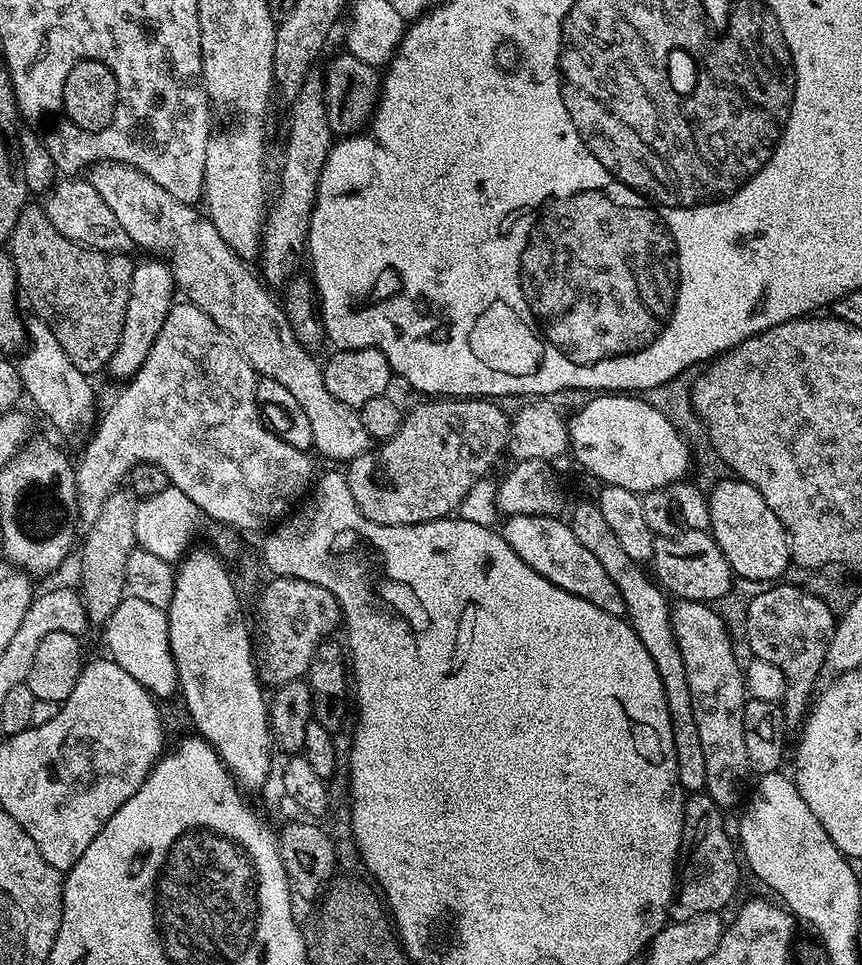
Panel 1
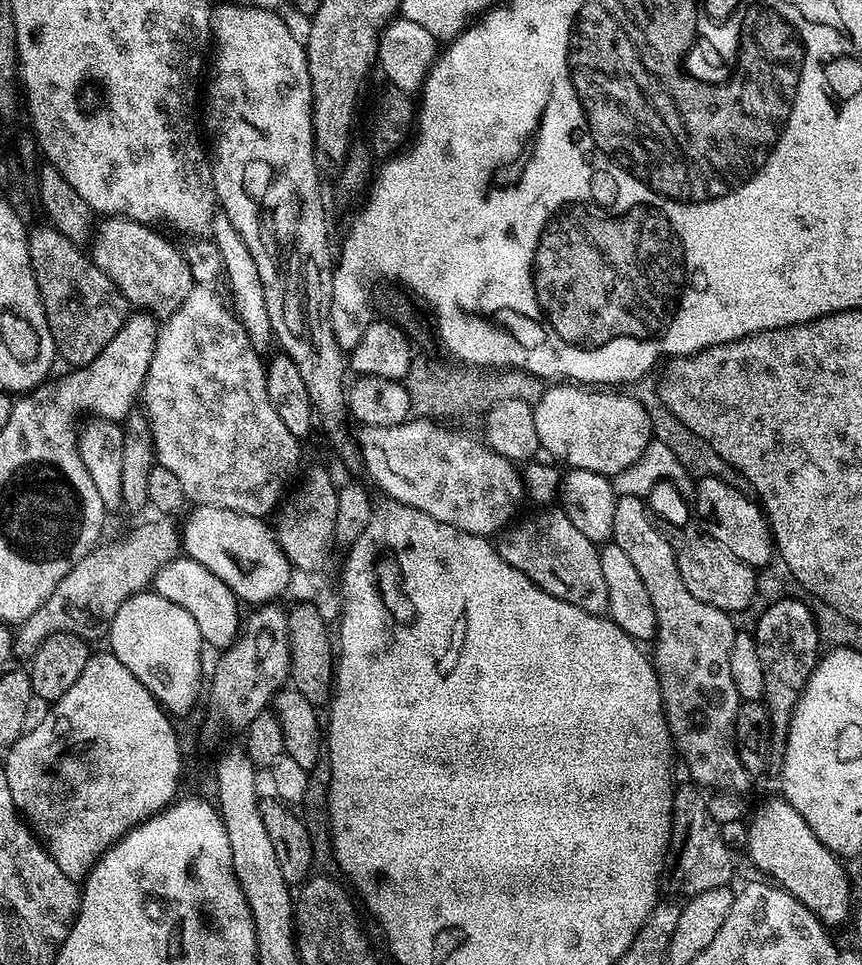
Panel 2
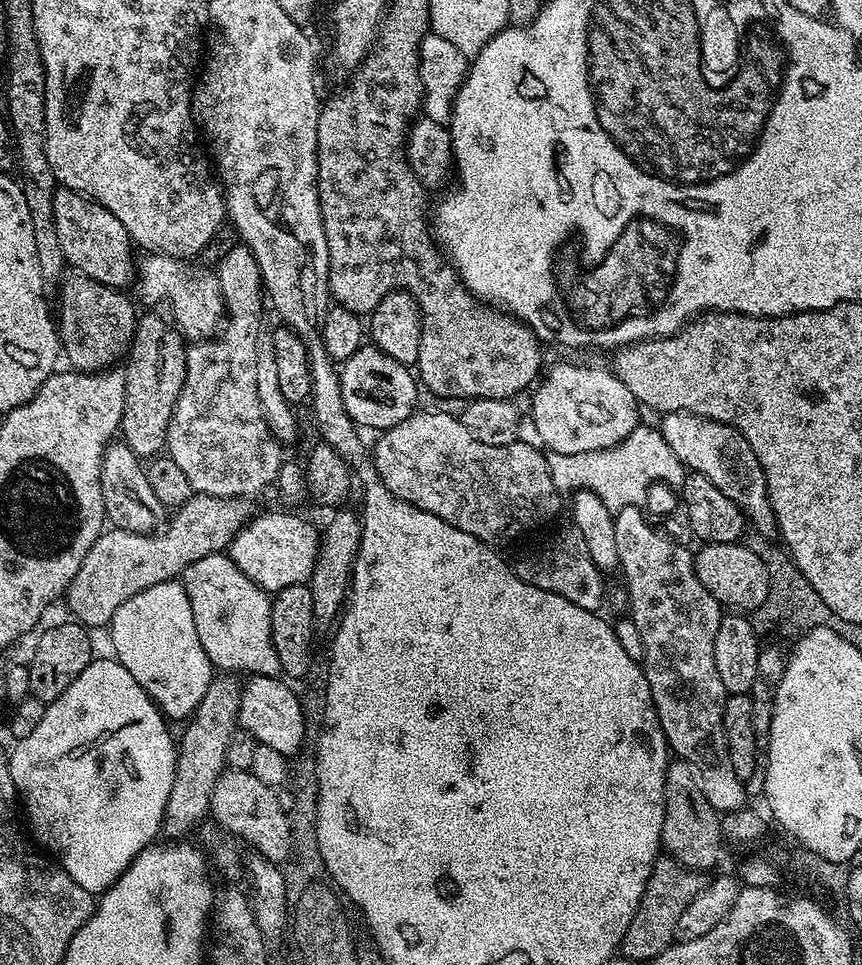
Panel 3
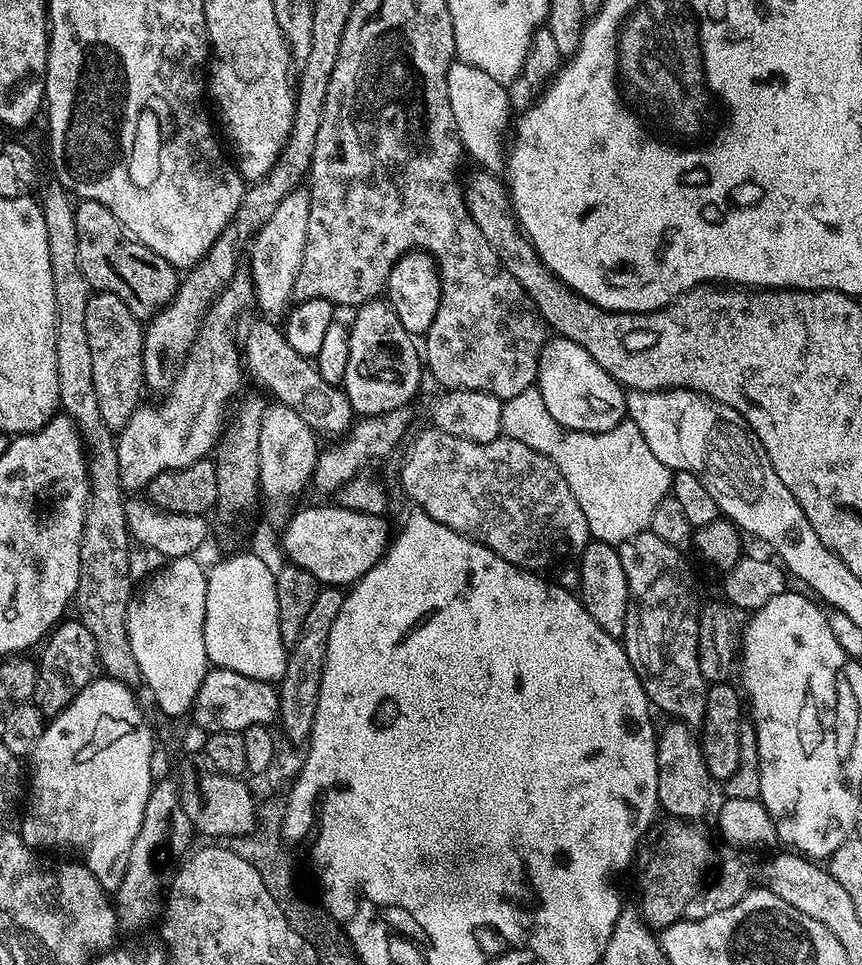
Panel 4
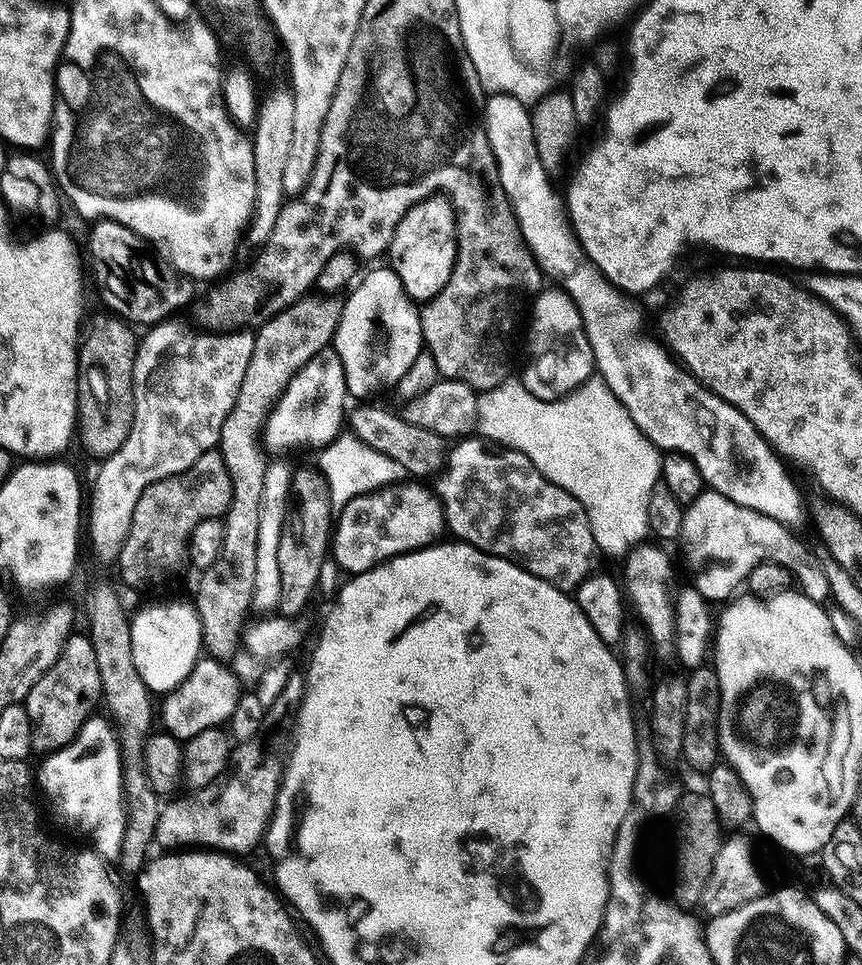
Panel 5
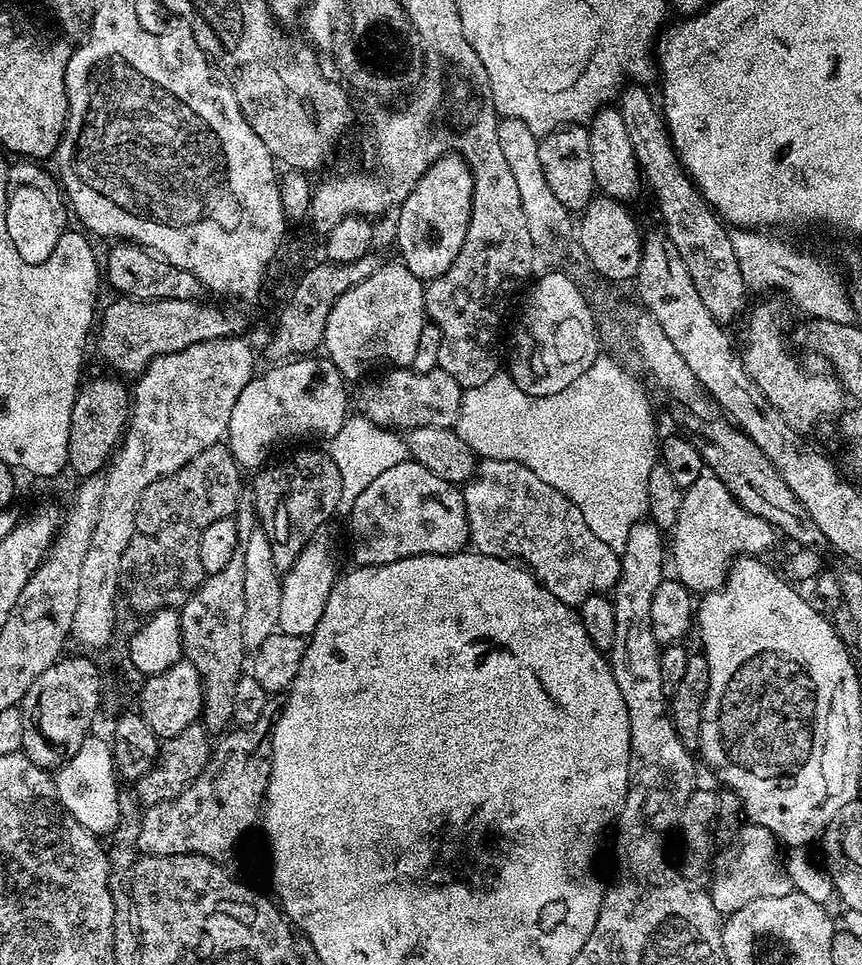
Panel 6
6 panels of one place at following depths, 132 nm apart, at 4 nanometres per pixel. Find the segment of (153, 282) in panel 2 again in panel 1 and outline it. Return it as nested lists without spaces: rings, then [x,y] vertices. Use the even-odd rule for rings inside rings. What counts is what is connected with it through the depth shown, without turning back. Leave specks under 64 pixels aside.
[[[60,178],[49,188],[42,200],[44,216],[50,218],[50,226],[58,230],[70,242],[82,245],[83,248],[93,248],[99,252],[123,252],[133,251],[134,245],[130,234],[122,230],[122,222],[114,218],[114,210],[106,206],[102,194],[94,190],[94,186],[86,178]]]

